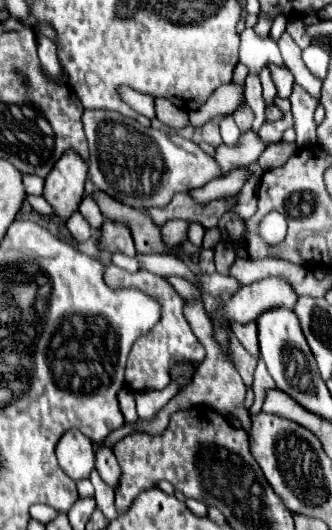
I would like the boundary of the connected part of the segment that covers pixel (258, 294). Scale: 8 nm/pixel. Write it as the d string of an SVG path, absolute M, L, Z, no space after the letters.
M270 276L250 286L240 288L224 306L226 320L236 320L242 324L254 322L264 308L294 308L298 302L298 294L292 284L282 276Z

